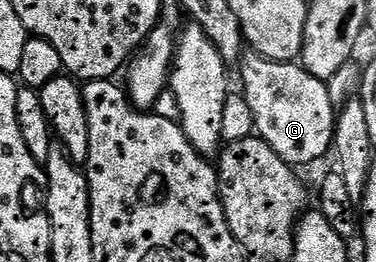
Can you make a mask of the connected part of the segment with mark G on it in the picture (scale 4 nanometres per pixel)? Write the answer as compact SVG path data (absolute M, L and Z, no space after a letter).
M255 53L243 56L240 75L244 78L242 94L250 105L250 113L254 113L255 134L264 139L293 169L301 169L307 163L316 163L324 154L331 152L336 138L337 104L332 102L325 80L314 77L299 62L279 63L270 61Z

